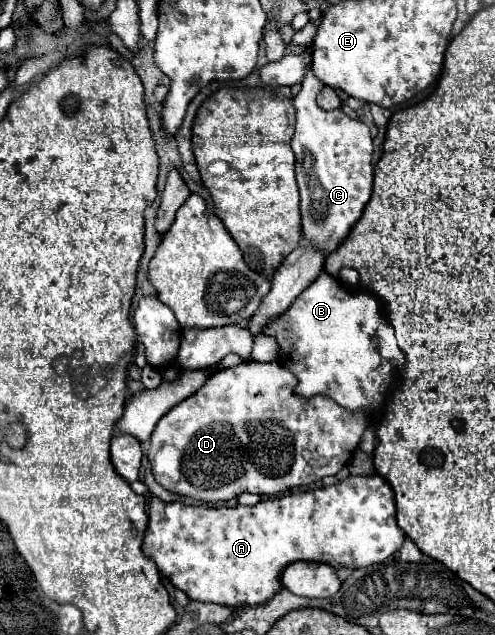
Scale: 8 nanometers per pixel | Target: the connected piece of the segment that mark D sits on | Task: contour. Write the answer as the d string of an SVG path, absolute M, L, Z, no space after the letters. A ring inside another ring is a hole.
M244 361L236 367L216 371L204 387L172 407L158 421L148 443L148 459L156 481L170 493L216 503L228 501L242 493L270 497L292 487L310 485L326 475L336 475L356 451L362 433L368 427L366 413L348 413L332 399L322 395L302 399L292 393L294 385L296 377L274 361Z

